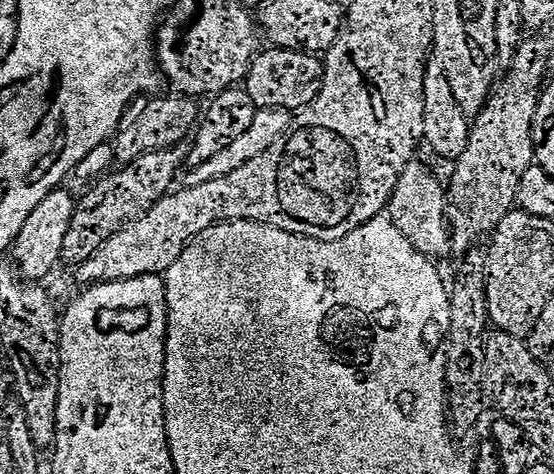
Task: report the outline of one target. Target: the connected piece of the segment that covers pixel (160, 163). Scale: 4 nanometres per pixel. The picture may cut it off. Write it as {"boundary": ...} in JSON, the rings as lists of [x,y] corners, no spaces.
{"boundary":[[[182,147],[152,151],[123,164],[119,173],[100,182],[83,201],[77,202],[74,218],[64,238],[61,260],[71,267],[77,267],[92,259],[92,255],[96,255],[96,251],[100,251],[100,247],[112,239],[112,235],[148,215],[148,211],[152,211],[152,207],[156,207],[156,203],[160,203],[175,188],[174,176],[187,161],[187,150]]]}

